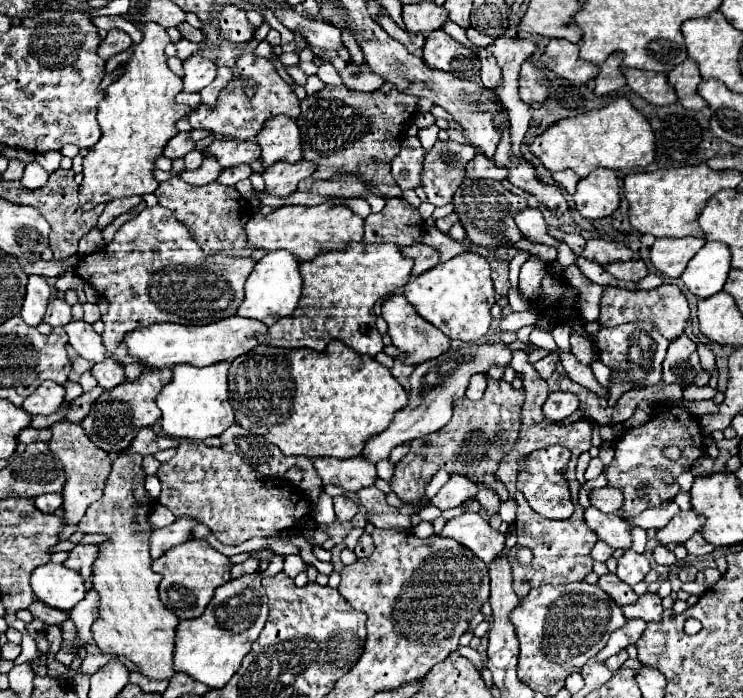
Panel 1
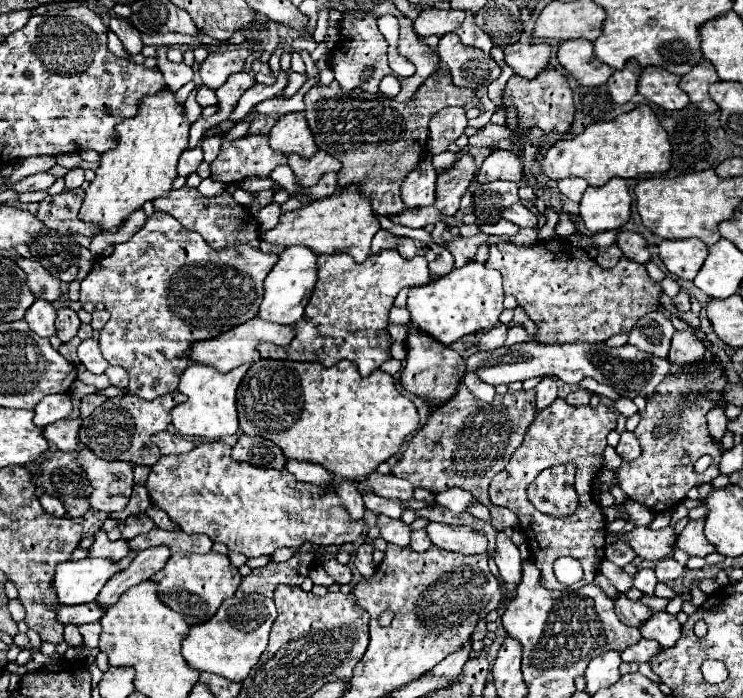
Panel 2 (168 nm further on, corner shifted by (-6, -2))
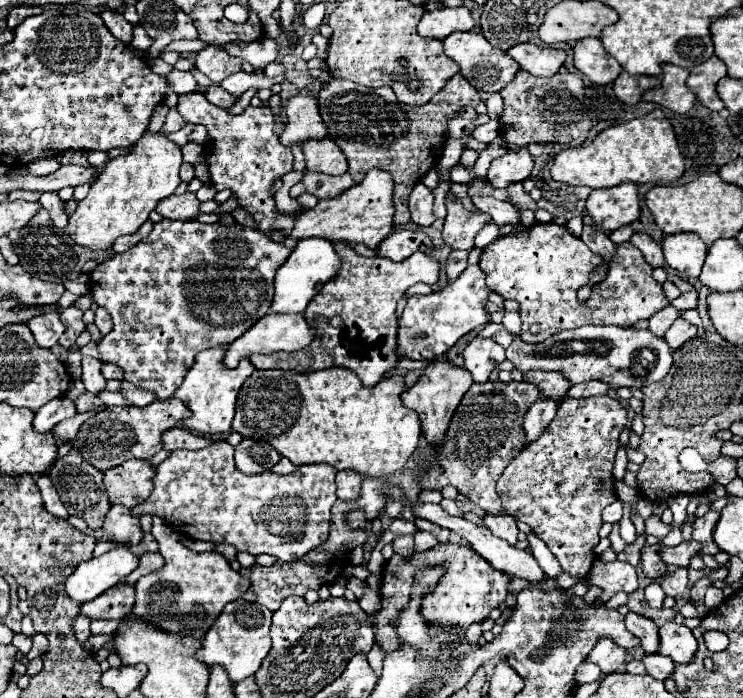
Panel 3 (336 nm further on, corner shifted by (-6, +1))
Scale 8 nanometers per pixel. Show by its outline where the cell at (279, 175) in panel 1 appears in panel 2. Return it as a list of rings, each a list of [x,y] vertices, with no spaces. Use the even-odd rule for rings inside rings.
[[[318,151],[316,155],[312,155],[310,159],[302,159],[300,155],[290,155],[288,157],[288,165],[296,175],[296,183],[300,187],[312,187],[314,183],[320,181],[320,177],[324,173],[330,171],[338,171],[338,163],[332,155],[326,155],[324,151]]]

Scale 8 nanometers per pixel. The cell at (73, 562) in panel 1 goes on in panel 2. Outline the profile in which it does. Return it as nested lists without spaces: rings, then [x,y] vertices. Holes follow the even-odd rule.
[[[98,531],[96,533],[96,539],[92,543],[92,547],[88,549],[88,557],[104,557],[104,559],[110,559],[110,561],[120,561],[122,557],[128,555],[128,545],[126,545],[126,539],[118,539],[118,541],[110,541],[106,537],[104,531]]]

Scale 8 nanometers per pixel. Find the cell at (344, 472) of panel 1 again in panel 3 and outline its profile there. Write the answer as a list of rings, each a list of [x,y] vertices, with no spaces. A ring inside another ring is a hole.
[[[420,502],[420,504],[416,504],[416,506],[412,508],[412,512],[414,512],[416,516],[422,516],[422,518],[426,518],[426,520],[430,520],[430,522],[442,526],[442,528],[448,528],[448,530],[460,534],[460,536],[462,536],[480,556],[484,556],[496,570],[502,570],[504,574],[510,574],[510,576],[524,578],[526,582],[530,582],[530,584],[534,584],[534,586],[538,586],[538,584],[542,584],[542,582],[546,580],[546,572],[540,568],[540,564],[534,560],[534,556],[532,556],[530,552],[518,550],[518,548],[510,546],[506,540],[496,538],[488,528],[476,526],[476,524],[468,522],[468,520],[462,518],[462,516],[450,516],[450,514],[446,514],[446,512],[442,510],[440,504],[424,504],[424,502]]]

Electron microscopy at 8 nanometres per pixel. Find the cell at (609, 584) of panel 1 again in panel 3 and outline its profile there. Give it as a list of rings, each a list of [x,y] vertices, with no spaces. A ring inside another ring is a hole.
[[[628,612],[626,614],[626,630],[632,632],[640,640],[644,654],[656,654],[658,652],[658,644],[660,644],[658,626],[650,618]]]

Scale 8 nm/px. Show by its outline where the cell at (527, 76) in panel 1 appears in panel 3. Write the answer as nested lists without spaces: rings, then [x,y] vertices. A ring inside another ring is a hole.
[[[526,70],[502,90],[504,112],[500,116],[502,134],[508,150],[520,150],[534,142],[558,142],[564,146],[580,146],[586,142],[592,120],[584,106],[584,84],[578,74],[560,70],[552,78],[536,78]]]

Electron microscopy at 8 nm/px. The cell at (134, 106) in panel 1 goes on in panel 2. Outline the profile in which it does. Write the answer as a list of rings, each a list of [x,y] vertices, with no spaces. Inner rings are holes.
[[[168,87],[146,95],[138,105],[138,113],[116,125],[118,143],[114,149],[100,155],[96,179],[86,189],[78,217],[96,223],[104,231],[116,231],[134,209],[142,207],[146,201],[168,195],[172,179],[176,177],[178,157],[188,147],[188,129],[190,121],[184,117],[184,105],[176,101],[176,95]]]

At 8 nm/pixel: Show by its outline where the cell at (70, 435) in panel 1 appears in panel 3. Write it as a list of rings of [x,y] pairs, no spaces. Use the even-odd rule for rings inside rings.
[[[130,460],[104,472],[104,484],[110,504],[134,508],[152,494],[156,466],[146,460]]]

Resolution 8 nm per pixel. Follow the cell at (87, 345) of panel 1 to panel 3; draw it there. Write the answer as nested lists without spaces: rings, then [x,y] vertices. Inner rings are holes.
[[[84,356],[82,360],[82,382],[86,386],[88,392],[92,394],[100,394],[102,390],[106,390],[106,378],[100,372],[102,362],[92,358],[92,356]]]

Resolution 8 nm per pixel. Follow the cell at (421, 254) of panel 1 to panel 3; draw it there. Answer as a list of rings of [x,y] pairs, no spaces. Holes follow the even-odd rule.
[[[394,230],[380,246],[378,246],[378,256],[390,258],[394,262],[402,262],[414,252],[430,252],[432,240],[422,232],[422,230]]]

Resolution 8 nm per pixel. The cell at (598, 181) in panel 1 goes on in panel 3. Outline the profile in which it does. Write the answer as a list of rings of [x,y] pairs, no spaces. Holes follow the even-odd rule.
[[[620,184],[614,188],[592,190],[586,200],[586,208],[596,226],[606,232],[614,232],[622,226],[632,224],[640,216],[638,186]]]

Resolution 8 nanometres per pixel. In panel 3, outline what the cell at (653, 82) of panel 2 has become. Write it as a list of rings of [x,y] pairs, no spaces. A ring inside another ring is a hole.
[[[672,64],[662,66],[662,70],[664,70],[662,86],[646,92],[642,96],[642,100],[656,102],[660,106],[670,108],[672,112],[678,112],[678,114],[686,114],[696,102],[694,92],[686,86],[686,78],[690,72],[686,68],[678,68]]]

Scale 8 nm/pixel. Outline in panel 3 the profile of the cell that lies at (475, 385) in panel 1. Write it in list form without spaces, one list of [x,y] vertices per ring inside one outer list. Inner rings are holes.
[[[474,338],[464,350],[464,368],[472,374],[474,382],[486,382],[492,368],[504,360],[504,348],[494,344],[492,338]]]

